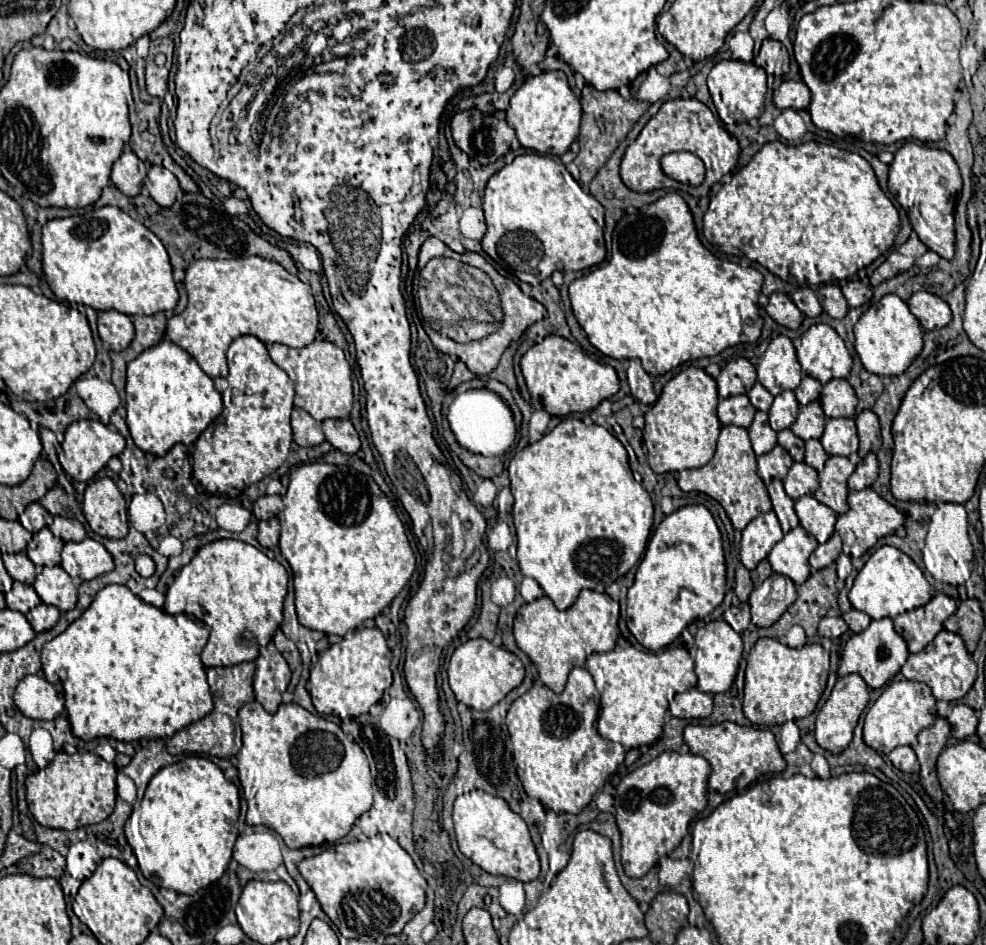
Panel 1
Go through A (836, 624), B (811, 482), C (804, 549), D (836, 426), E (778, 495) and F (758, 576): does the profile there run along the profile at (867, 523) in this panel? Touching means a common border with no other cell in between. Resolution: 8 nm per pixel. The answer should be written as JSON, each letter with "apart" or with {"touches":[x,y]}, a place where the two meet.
{"A":"apart","B":"apart","C":"apart","D":"apart","E":"apart","F":"apart"}

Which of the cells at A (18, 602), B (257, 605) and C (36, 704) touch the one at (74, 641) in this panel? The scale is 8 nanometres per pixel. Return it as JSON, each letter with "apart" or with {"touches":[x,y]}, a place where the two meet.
{"A":"apart","B":{"touches":[197,619]},"C":{"touches":[60,686]}}

